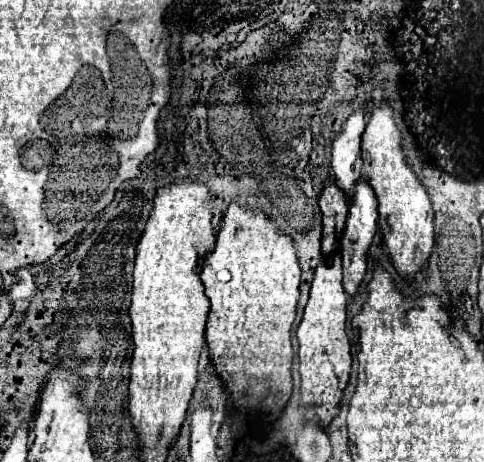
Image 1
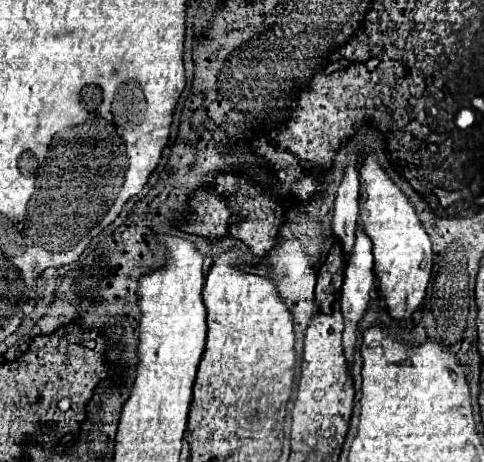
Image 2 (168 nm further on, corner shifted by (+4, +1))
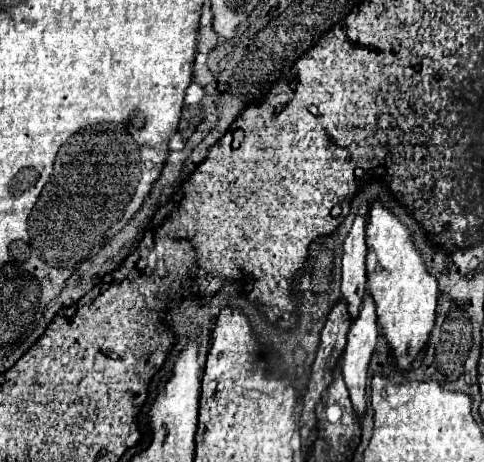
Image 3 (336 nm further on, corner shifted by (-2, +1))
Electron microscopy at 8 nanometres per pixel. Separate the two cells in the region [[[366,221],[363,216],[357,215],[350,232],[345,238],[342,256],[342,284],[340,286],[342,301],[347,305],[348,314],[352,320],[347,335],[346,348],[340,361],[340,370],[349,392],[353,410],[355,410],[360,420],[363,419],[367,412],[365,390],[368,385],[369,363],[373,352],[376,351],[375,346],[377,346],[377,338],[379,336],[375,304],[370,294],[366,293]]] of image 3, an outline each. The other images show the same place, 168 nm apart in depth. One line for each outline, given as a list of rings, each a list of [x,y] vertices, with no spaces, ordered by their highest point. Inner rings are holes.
[[[356,216],[343,245],[340,291],[352,321],[359,316],[366,296],[366,221],[363,216]]]
[[[366,293],[363,297],[363,303],[359,312],[359,316],[352,321],[350,330],[347,335],[347,342],[343,357],[340,361],[340,370],[345,381],[346,388],[349,392],[350,402],[353,410],[357,413],[358,419],[363,419],[367,412],[366,388],[368,385],[369,366],[373,352],[376,351],[379,332],[377,325],[377,313],[375,313],[375,304],[370,294]]]

